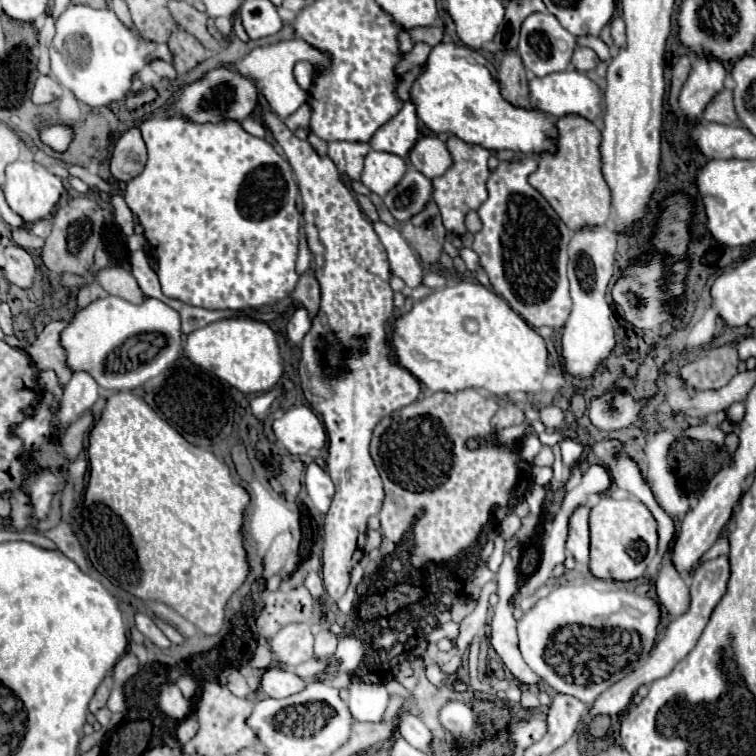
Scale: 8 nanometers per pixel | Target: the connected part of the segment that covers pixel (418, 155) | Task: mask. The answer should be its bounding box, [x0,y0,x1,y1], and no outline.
[409,135,453,179]

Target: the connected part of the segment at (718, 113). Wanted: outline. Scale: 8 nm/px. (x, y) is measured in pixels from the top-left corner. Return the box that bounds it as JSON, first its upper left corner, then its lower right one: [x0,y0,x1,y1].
[703,89,739,125]

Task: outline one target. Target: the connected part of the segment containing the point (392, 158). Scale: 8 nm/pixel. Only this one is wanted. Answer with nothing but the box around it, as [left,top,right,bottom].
[361,151,407,195]

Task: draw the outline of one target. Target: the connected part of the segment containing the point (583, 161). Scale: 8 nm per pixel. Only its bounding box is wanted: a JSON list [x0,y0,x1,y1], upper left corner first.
[529,115,611,231]

